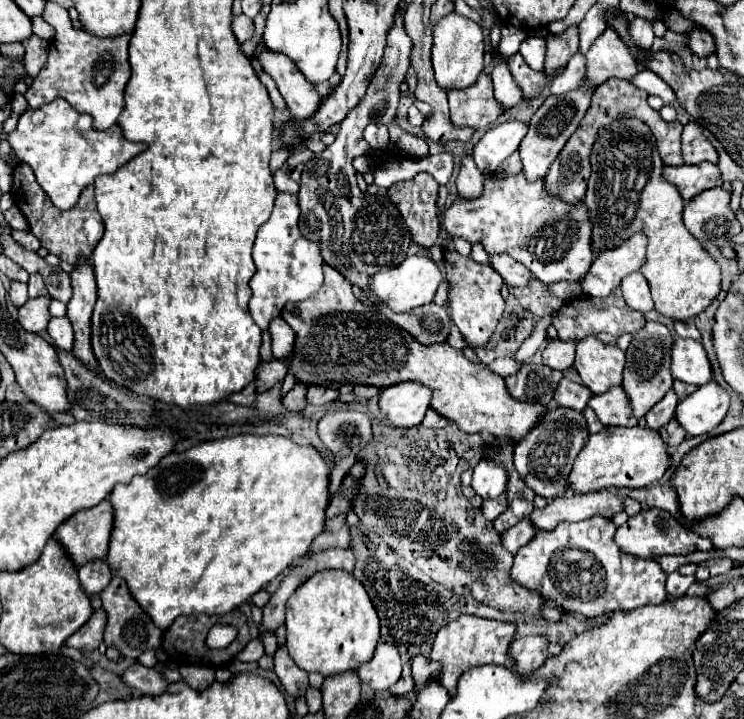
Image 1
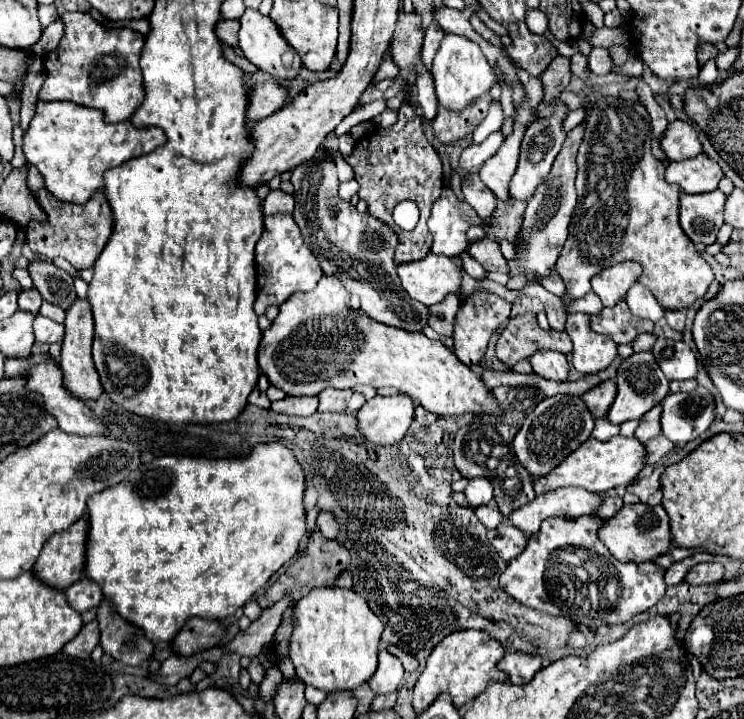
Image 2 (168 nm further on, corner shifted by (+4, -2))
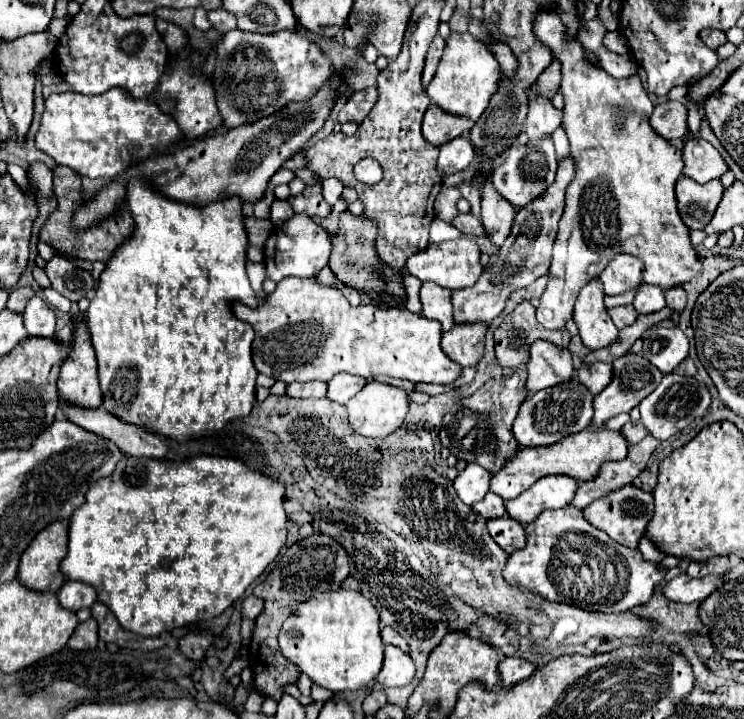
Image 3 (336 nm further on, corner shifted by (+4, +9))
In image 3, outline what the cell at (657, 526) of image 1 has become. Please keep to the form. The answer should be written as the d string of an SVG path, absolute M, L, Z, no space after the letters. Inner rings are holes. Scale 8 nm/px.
M628 484L620 490L614 490L598 500L594 500L592 504L588 504L582 514L584 518L594 524L596 528L604 530L612 540L616 540L618 544L622 546L628 546L628 548L638 548L638 540L644 536L646 532L646 524L650 522L652 518L652 510L654 510L654 504L652 504L652 494L636 488L634 484Z

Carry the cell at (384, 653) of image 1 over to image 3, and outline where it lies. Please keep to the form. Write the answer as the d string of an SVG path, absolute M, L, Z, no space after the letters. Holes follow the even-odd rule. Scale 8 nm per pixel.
M386 646L386 656L384 656L384 666L376 678L376 682L380 682L382 686L406 686L412 682L416 674L416 666L410 658L408 652L402 652L396 646Z

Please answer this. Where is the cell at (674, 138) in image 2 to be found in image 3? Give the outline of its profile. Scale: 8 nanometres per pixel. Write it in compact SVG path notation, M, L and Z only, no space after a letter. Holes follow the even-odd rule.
M664 102L664 104L654 106L650 124L666 140L684 138L688 132L686 114L688 114L688 110L682 102Z

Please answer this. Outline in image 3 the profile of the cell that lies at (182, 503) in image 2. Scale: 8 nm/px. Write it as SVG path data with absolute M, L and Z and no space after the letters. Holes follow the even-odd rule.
M124 456L124 460L116 464L114 472L108 478L100 478L88 488L86 502L72 512L68 526L68 554L60 564L60 572L64 574L66 580L90 584L98 592L98 600L114 612L124 630L140 636L160 636L162 632L170 632L172 628L220 616L234 600L238 600L244 594L244 590L278 556L280 548L286 542L286 526L288 526L288 516L284 512L284 484L260 476L250 468L244 468L244 464L240 464L238 460L196 456L176 464L160 464L160 460L140 460Z

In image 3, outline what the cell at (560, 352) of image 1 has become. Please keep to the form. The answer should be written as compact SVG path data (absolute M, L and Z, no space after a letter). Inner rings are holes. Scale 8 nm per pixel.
M538 340L536 344L532 344L530 362L526 364L526 370L528 394L534 394L556 384L564 384L574 374L570 352L566 348L556 348L546 340Z

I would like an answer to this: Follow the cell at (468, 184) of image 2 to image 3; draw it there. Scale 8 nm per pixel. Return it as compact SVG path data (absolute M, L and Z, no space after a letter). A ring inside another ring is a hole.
M488 184L482 192L482 224L488 232L488 238L492 244L502 246L506 238L510 236L512 222L516 216L516 208L508 204L494 188Z

